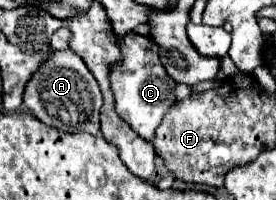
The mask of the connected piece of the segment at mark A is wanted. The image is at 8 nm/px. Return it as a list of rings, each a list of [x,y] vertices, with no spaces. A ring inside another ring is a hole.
[[[71,49],[63,51],[51,51],[49,57],[43,61],[39,71],[33,73],[29,83],[25,85],[23,93],[23,105],[45,125],[67,131],[67,133],[91,133],[99,135],[99,109],[103,105],[99,85],[95,77],[91,77],[91,71],[83,61],[77,57],[77,53],[71,53]]]

